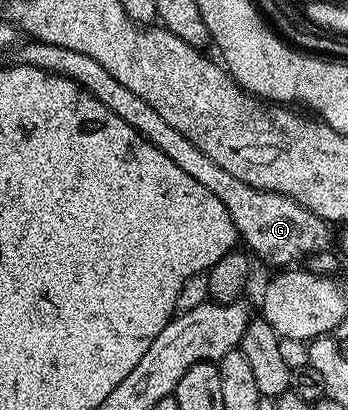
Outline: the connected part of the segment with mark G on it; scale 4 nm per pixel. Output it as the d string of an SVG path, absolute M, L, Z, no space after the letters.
M38 41L26 42L20 42L17 47L18 62L22 66L41 69L47 76L65 77L81 85L90 95L97 97L97 101L101 101L105 109L117 113L117 117L121 117L125 125L129 125L143 139L149 140L157 149L161 149L161 153L165 153L165 157L169 157L169 161L173 161L177 169L185 169L185 173L189 173L193 181L201 181L201 185L205 185L205 189L213 193L213 197L221 201L221 205L225 205L238 236L242 242L243 239L247 242L246 250L256 260L264 259L265 262L272 263L275 269L287 269L298 264L295 263L298 259L310 260L312 255L328 250L332 246L332 228L324 219L317 217L317 213L305 209L305 205L297 205L297 201L281 193L262 191L253 185L245 185L245 181L233 177L233 173L225 173L225 169L221 169L217 161L205 157L205 153L201 153L201 149L197 149L197 145L193 145L193 141L189 141L185 133L177 133L173 125L167 124L151 106L145 105L145 101L137 97L137 93L125 89L125 85L121 85L121 81L117 81L117 77L113 77L109 69L93 61L93 57L88 57L85 53L76 53L74 49L64 49L62 45L49 45Z

